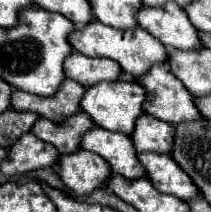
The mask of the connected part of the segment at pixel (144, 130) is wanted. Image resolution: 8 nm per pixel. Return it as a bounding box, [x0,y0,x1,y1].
[130,115,174,153]

